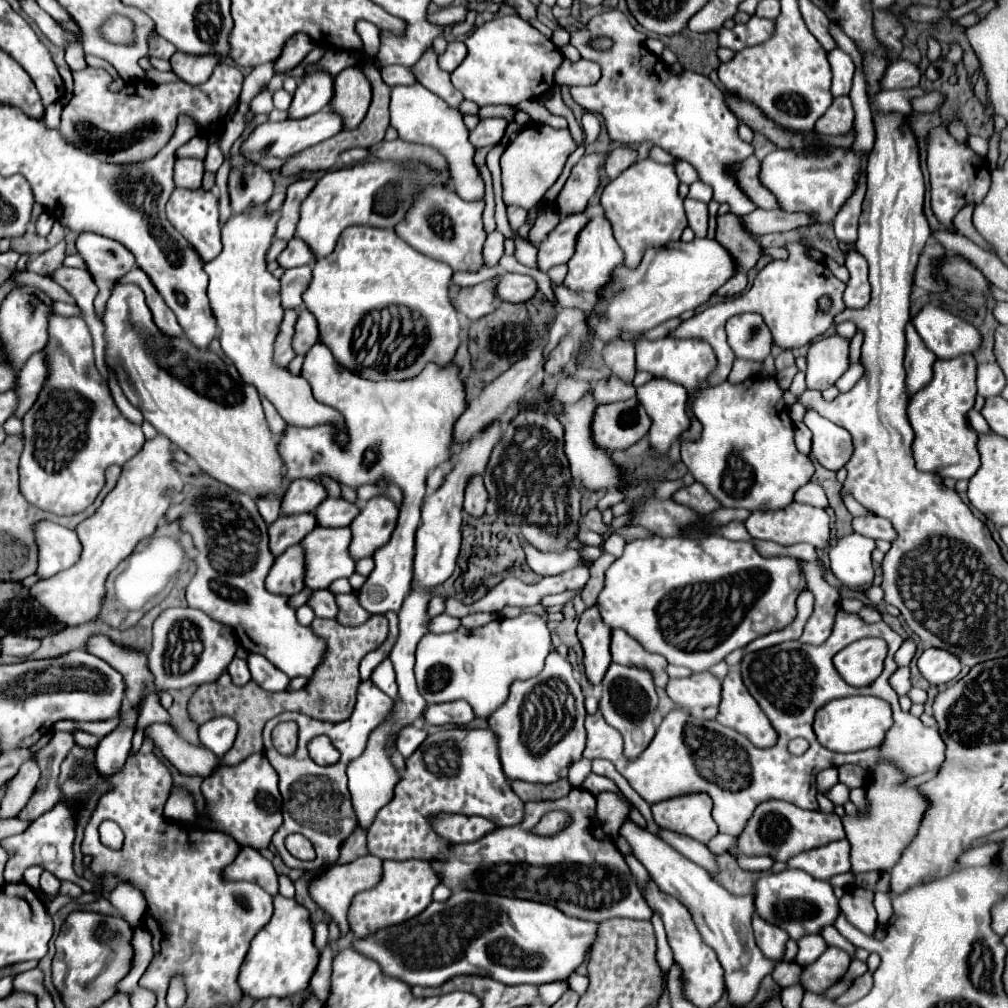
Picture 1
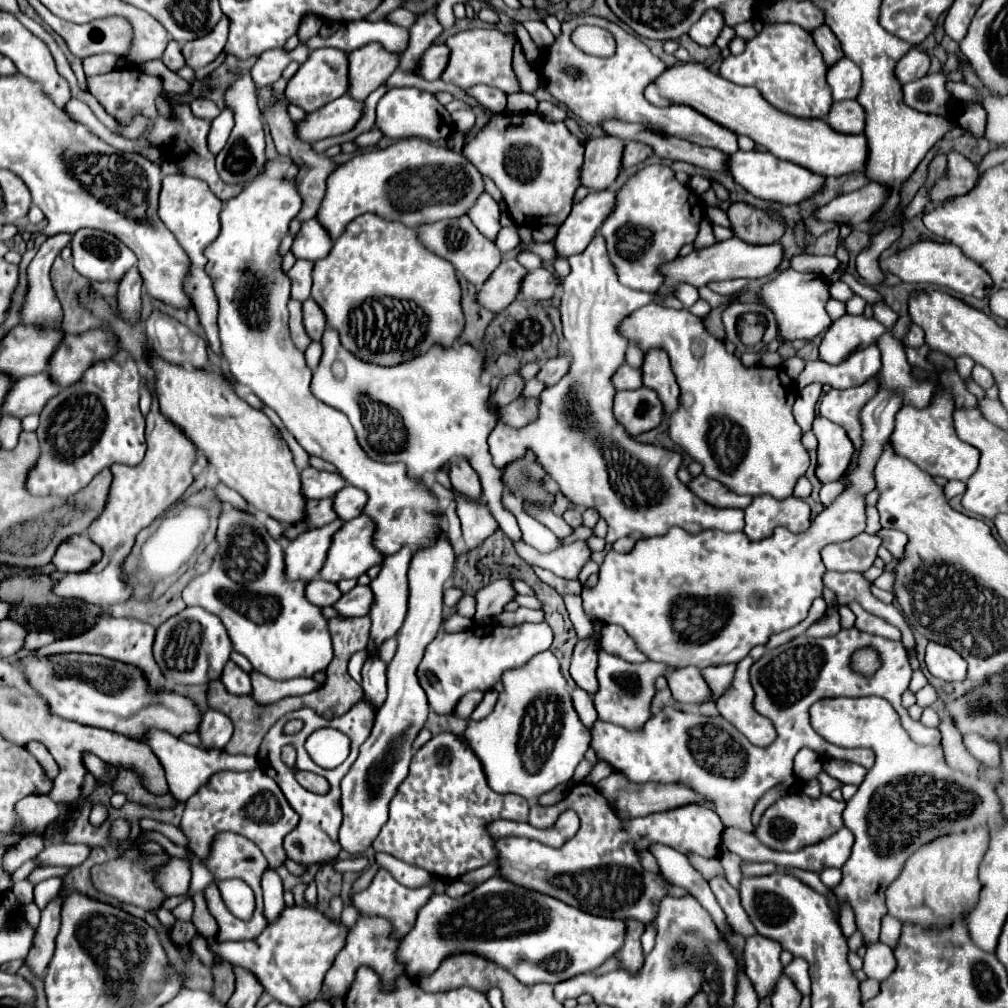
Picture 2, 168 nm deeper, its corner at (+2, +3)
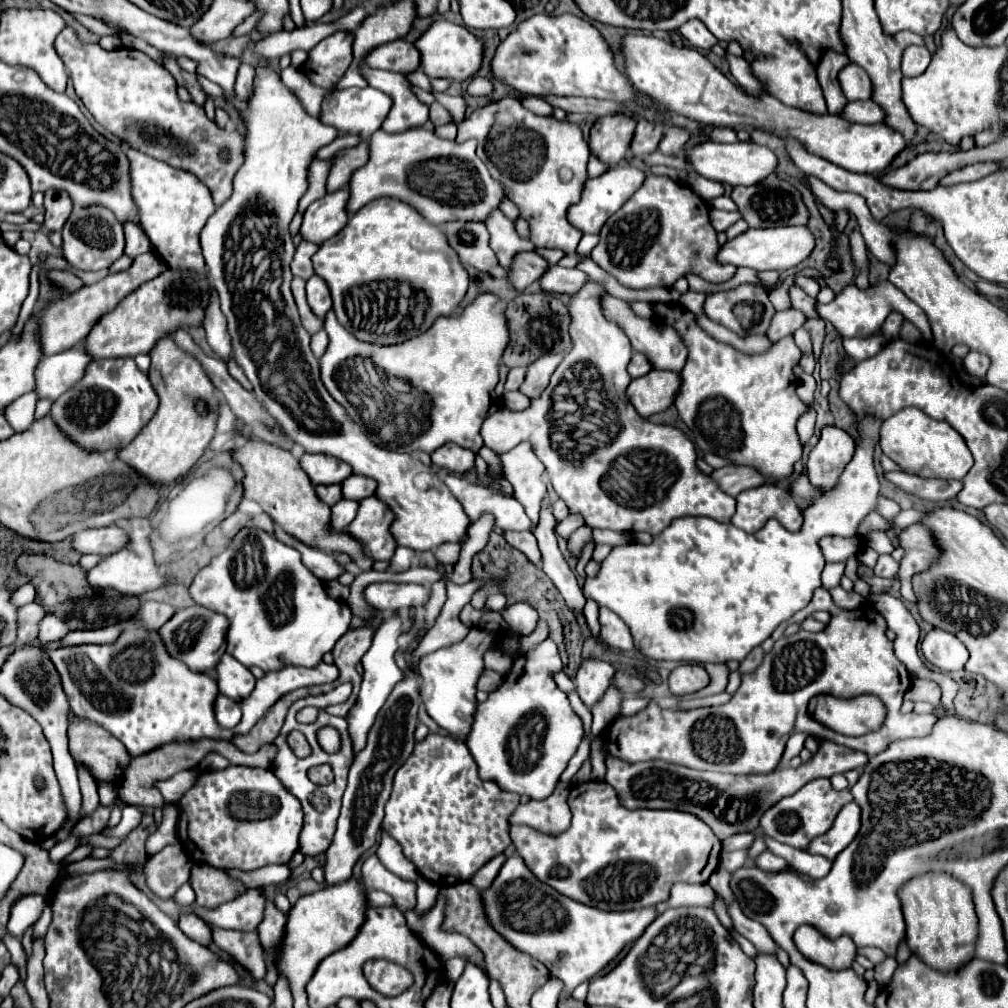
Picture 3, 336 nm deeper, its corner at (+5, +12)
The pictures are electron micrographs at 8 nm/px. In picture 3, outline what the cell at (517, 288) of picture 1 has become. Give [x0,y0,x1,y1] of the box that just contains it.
[539,265,589,295]

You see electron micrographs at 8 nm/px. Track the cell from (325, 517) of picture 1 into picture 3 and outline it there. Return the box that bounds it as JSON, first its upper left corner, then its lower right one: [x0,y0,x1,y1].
[343,475,377,501]

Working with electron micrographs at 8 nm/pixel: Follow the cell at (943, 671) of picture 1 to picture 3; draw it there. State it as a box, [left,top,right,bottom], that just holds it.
[923,629,969,673]

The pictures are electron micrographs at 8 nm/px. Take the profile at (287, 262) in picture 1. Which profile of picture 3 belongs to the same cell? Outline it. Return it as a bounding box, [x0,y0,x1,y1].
[301,189,349,245]

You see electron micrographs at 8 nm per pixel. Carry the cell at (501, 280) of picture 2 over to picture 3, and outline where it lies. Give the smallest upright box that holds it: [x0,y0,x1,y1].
[509,253,549,291]

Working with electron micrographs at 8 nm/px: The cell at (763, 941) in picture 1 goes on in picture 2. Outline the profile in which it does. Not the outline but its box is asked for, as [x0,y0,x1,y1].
[744,934,782,998]

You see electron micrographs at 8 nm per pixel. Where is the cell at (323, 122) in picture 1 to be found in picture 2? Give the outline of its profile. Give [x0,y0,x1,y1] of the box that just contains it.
[296,94,362,142]

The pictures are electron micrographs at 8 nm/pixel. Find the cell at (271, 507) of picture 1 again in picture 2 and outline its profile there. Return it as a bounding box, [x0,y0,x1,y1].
[266,518,286,544]

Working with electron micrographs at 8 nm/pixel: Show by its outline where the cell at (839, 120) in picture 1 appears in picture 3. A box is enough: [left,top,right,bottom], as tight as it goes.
[841,99,885,125]

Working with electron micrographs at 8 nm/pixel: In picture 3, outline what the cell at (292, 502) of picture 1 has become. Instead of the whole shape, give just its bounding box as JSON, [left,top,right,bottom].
[301,453,351,485]

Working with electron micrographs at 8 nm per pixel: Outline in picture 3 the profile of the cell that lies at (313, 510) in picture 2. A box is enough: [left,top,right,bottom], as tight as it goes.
[315,485,343,507]

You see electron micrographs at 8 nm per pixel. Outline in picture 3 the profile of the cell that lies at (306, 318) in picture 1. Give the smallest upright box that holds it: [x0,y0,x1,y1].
[307,275,331,319]

